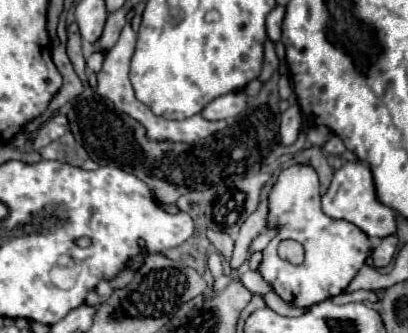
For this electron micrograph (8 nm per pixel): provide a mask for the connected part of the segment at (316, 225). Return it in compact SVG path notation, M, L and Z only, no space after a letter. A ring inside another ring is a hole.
M294 165L280 173L270 193L268 223L278 223L280 233L264 249L260 273L284 301L296 307L310 307L344 293L370 253L370 239L366 237L366 233L362 233L356 225L350 225L348 221L336 221L324 215L320 207L318 175L310 165ZM284 239L302 243L306 255L300 265L292 265L278 257L278 243Z

